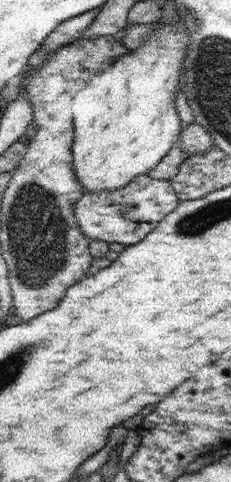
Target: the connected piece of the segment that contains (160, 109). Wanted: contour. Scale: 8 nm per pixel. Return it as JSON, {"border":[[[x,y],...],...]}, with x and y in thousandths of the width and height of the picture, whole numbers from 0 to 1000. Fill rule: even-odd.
{"border":[[[766,35],[766,52],[680,48],[667,71],[628,75],[593,106],[502,124],[455,149],[407,156],[385,174],[312,207],[320,355],[368,398],[437,398],[532,390],[589,365],[641,361],[779,290],[784,249],[766,234],[762,195],[788,178],[775,149],[818,108],[810,56]]]}

